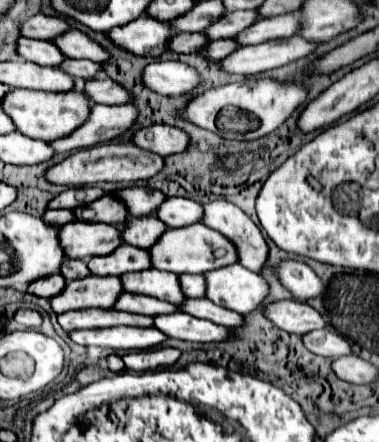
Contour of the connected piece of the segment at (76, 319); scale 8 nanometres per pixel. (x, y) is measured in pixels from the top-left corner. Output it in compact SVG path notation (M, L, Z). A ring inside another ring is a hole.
M75 309L57 315L57 323L65 331L73 329L99 329L99 327L115 327L115 325L139 325L149 327L153 319L147 315L115 311L115 309Z

